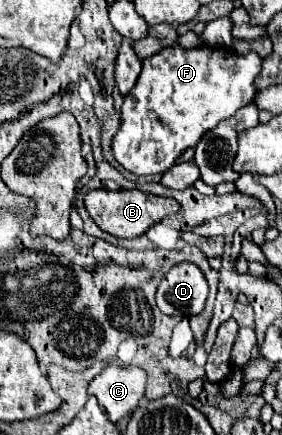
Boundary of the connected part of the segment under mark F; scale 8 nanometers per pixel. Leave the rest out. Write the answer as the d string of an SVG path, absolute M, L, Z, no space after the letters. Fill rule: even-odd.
M174 44L146 58L136 86L122 104L122 124L112 140L116 160L138 176L166 172L186 148L196 146L206 130L254 100L252 82L258 72L260 56L256 52L238 56L230 48L206 44L192 50Z

